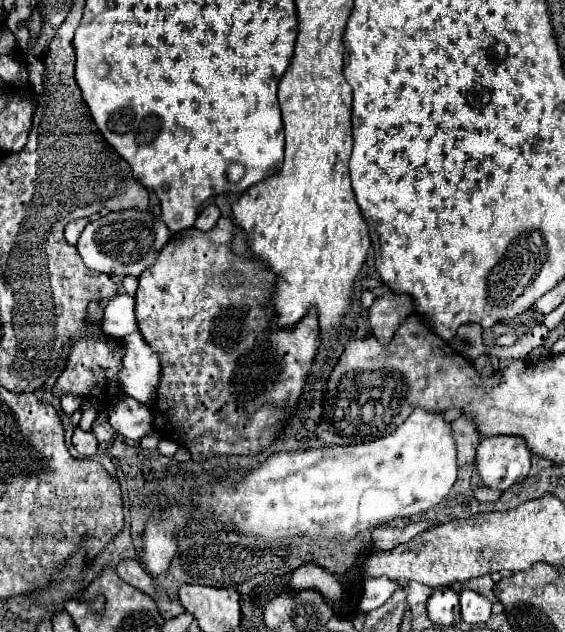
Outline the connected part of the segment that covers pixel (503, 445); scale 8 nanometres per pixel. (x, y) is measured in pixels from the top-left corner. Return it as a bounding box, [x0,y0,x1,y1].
[476,436,532,492]

